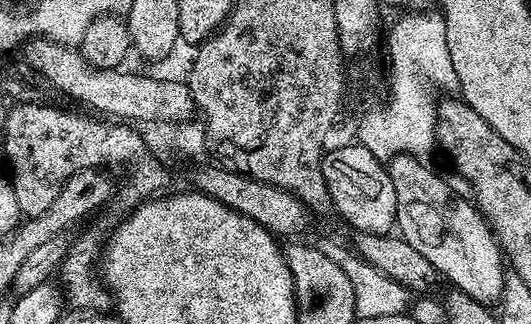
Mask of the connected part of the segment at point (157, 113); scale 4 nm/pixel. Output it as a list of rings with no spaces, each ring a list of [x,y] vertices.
[[[42,37],[27,41],[24,51],[25,62],[48,78],[65,97],[84,103],[100,111],[97,113],[101,115],[138,123],[152,119],[189,121],[195,113],[194,99],[185,81],[132,74],[117,68],[94,68],[84,59],[79,49]]]

